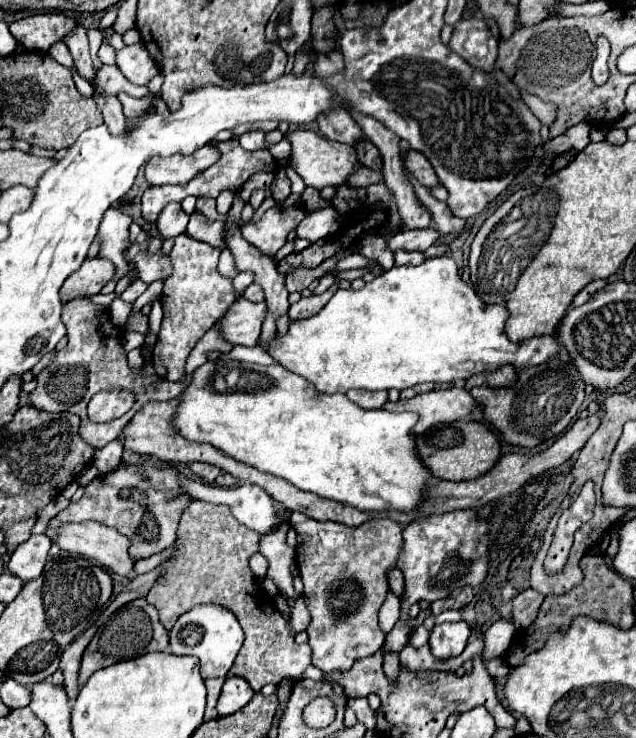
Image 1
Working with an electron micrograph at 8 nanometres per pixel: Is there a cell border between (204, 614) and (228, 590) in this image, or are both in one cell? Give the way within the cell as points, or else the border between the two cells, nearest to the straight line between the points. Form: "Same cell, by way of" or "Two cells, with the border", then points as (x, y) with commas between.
Two cells, with the border (169, 632), (171, 632), (179, 617), (191, 611), (192, 608), (204, 604), (222, 605), (237, 617), (245, 634), (243, 646), (235, 660)

